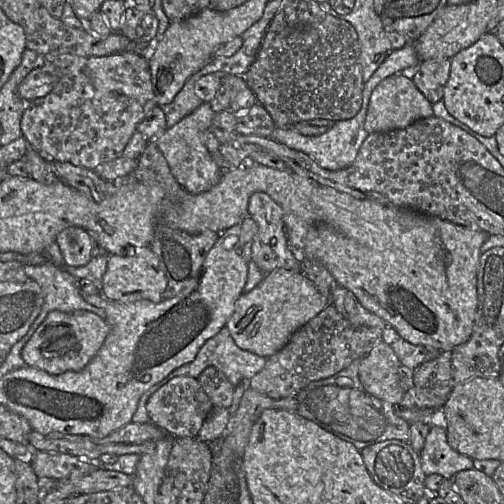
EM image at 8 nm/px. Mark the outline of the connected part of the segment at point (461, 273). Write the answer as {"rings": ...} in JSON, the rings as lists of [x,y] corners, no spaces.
{"rings":[[[246,163],[237,169],[224,171],[220,181],[205,192],[187,193],[178,206],[166,209],[164,220],[170,227],[189,234],[206,230],[221,234],[241,224],[249,215],[249,198],[255,192],[265,192],[281,207],[290,247],[300,257],[320,262],[339,285],[349,289],[367,310],[382,318],[401,338],[442,352],[470,338],[478,307],[481,246],[489,233],[392,204],[356,199],[290,169],[277,170],[257,163]]]}

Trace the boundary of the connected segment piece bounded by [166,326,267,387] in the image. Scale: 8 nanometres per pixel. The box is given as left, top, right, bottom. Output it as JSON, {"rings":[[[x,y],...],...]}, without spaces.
{"rings":[[[224,326],[203,344],[192,362],[177,368],[166,378],[168,381],[177,376],[198,379],[206,368],[215,367],[236,387],[248,383],[264,368],[266,361],[265,357],[239,348]]]}

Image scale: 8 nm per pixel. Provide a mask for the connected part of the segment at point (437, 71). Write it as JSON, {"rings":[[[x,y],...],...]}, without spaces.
{"rings":[[[432,59],[420,62],[413,82],[417,89],[433,105],[443,100],[444,87],[450,76],[450,59]]]}

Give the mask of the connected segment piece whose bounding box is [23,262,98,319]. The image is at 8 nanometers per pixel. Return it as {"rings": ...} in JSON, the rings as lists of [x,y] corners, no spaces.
{"rings":[[[51,262],[23,267],[28,278],[37,282],[41,287],[44,302],[40,316],[44,316],[44,319],[53,310],[70,313],[82,310],[79,306],[92,310],[98,309],[82,298],[78,279],[64,267],[58,267]]]}

